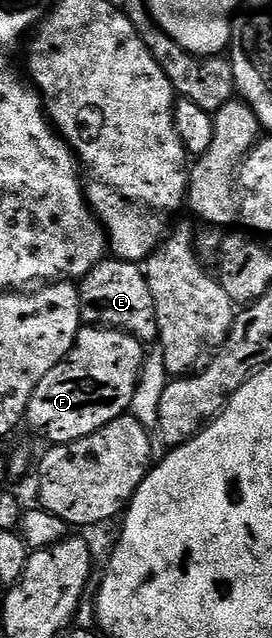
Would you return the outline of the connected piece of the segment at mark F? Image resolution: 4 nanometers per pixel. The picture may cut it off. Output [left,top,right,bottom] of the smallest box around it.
[26,326,144,445]

